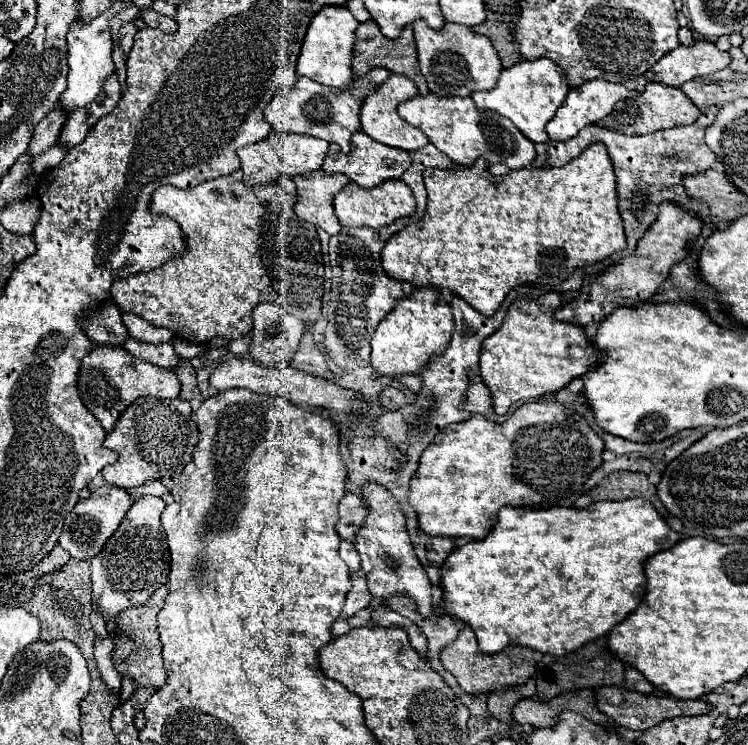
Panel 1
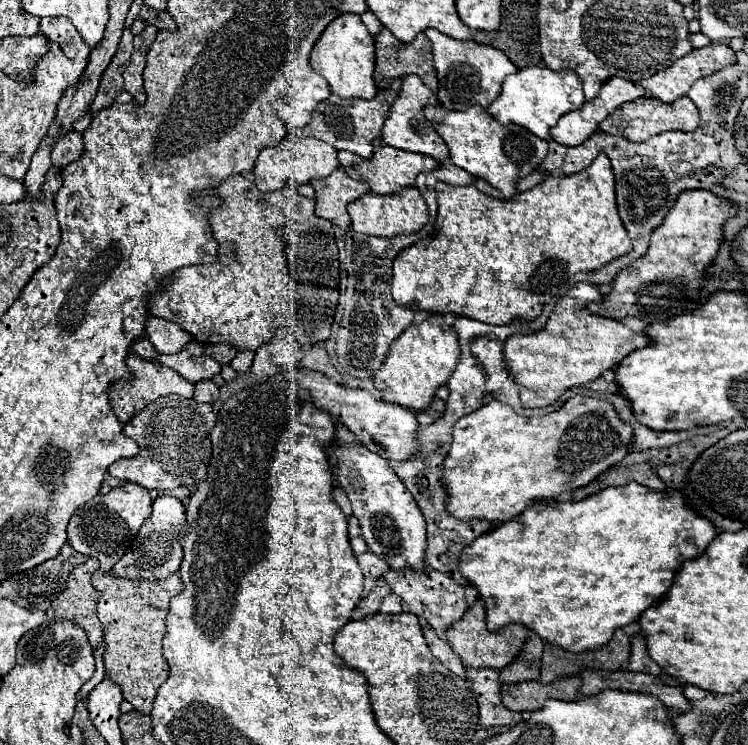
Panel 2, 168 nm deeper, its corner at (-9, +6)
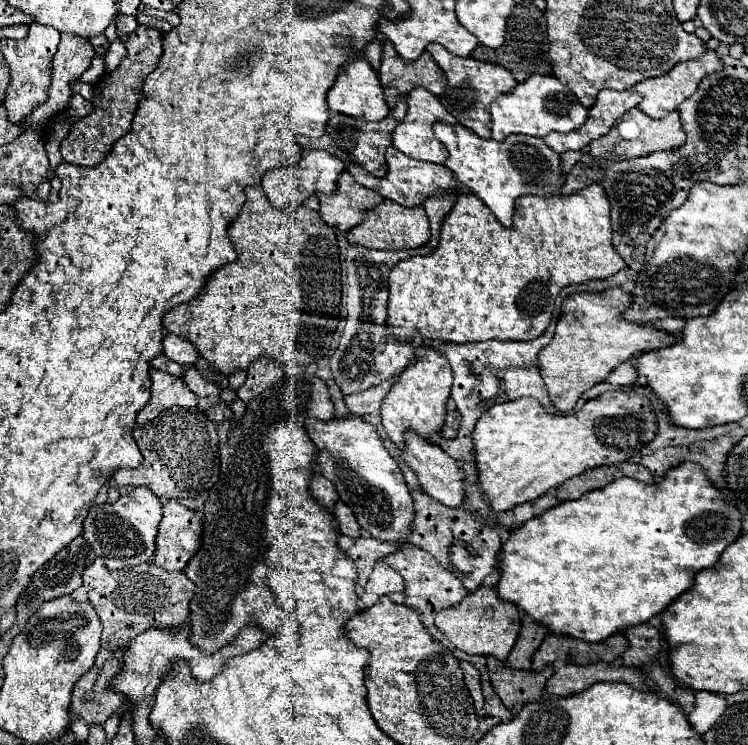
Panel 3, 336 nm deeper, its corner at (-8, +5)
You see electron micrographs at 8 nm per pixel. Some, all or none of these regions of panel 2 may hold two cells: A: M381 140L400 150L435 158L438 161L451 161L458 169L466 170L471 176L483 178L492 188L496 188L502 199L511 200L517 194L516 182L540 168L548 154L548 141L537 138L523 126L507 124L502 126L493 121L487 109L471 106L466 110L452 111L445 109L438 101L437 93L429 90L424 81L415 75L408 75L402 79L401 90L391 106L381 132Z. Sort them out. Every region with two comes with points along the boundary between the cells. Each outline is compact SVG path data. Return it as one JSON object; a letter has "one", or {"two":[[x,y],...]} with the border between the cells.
{"A":{"two":[[440,105],[430,104],[423,114],[447,146],[448,159]]}}

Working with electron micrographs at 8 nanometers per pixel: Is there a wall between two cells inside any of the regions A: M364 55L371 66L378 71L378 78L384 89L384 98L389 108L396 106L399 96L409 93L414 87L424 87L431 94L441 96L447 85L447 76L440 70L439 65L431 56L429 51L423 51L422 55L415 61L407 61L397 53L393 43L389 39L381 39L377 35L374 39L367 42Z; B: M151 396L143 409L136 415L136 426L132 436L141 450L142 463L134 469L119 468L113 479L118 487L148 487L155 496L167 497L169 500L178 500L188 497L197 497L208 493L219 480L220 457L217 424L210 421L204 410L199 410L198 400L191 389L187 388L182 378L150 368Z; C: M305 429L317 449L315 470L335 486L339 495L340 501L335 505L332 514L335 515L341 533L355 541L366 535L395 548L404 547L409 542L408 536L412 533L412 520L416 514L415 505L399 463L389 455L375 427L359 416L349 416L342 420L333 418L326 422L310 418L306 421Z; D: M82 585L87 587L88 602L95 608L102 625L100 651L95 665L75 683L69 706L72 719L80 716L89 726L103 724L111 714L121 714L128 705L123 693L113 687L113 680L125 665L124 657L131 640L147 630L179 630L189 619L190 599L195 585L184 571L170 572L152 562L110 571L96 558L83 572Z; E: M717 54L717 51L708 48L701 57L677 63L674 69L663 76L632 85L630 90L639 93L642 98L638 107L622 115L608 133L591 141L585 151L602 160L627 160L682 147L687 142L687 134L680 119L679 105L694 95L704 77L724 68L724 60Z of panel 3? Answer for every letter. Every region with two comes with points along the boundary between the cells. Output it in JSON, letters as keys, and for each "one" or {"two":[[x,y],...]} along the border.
{"A":{"two":[[383,39],[380,55],[378,70]]},"B":{"two":[[197,406],[173,405],[157,414],[144,425],[136,426]]},"C":{"two":[[340,501],[352,511],[363,534]]},"D":"one","E":{"two":[[637,108],[653,118],[658,118],[667,112],[677,110]]}}

